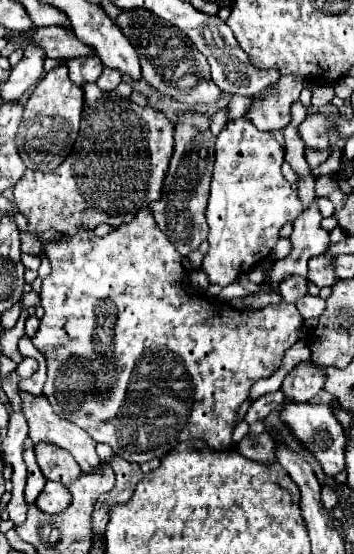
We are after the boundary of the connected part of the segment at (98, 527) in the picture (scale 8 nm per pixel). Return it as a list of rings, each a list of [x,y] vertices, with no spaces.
[[[113,456],[109,460],[105,460],[107,466],[111,466],[113,474],[117,476],[115,480],[115,488],[103,496],[99,496],[97,504],[95,504],[95,512],[93,512],[93,534],[105,534],[105,526],[107,526],[107,518],[109,518],[109,508],[111,506],[119,506],[119,504],[127,504],[131,500],[131,494],[135,492],[135,486],[139,484],[139,480],[143,478],[143,472],[139,468],[139,464],[131,464],[119,456]]]

